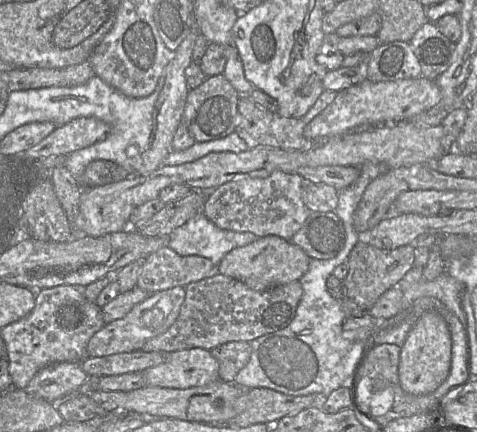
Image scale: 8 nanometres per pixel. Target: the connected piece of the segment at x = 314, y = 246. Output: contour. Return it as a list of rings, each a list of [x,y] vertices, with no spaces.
[[[334,211],[311,212],[289,241],[300,247],[311,259],[332,259],[344,247],[345,229]]]

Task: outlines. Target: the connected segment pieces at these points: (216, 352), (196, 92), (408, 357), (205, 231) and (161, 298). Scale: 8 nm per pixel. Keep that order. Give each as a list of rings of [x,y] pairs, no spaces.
[[[232,341],[213,348],[210,353],[219,365],[219,380],[233,383],[238,372],[251,356],[251,345],[246,341]]]
[[[223,73],[207,76],[198,87],[189,89],[182,115],[190,134],[196,142],[224,138],[236,130],[239,121],[238,100],[240,94]]]
[[[436,311],[425,312],[413,326],[401,348],[398,365],[401,388],[413,395],[426,395],[435,391],[449,375],[451,350],[451,334],[444,318]]]
[[[198,213],[168,235],[168,247],[181,256],[198,255],[218,265],[232,249],[256,239],[250,232],[221,229],[204,213]]]
[[[175,286],[152,293],[137,304],[124,318],[114,320],[96,332],[87,345],[88,357],[101,357],[140,350],[149,339],[167,331],[177,319],[185,299],[185,287]]]

